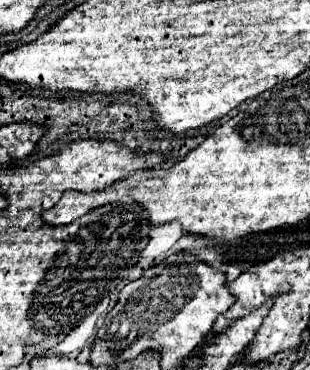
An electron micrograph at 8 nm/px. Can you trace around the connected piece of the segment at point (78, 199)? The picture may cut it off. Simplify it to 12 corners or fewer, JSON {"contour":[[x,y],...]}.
{"contour":[[68,190],[42,212],[50,226],[70,224],[100,206],[102,190]]}

